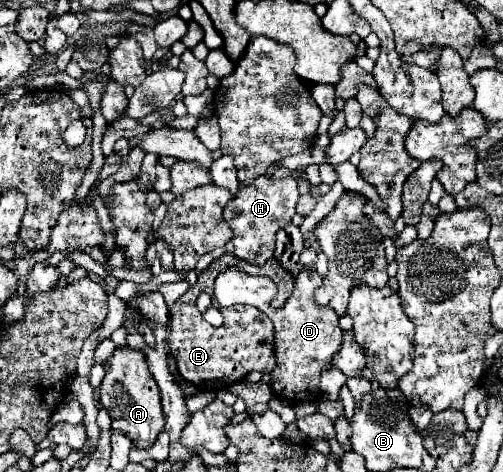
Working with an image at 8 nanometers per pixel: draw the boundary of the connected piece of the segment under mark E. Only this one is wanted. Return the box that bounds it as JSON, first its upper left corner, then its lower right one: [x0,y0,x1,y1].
[168,253,276,391]

